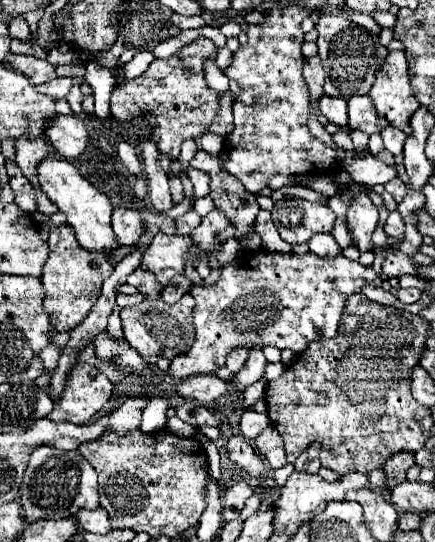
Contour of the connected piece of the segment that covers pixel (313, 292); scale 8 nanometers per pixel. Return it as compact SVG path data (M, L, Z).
M214 250L208 256L208 264L210 270L220 272L220 278L208 288L192 288L190 292L196 300L196 340L188 352L172 360L168 372L174 378L212 374L224 366L232 348L250 348L250 344L260 344L260 348L270 344L298 354L312 340L336 336L346 300L352 294L362 292L366 286L380 288L382 284L372 266L352 262L344 254L334 256L334 260L324 260L312 252L282 256L262 250L252 256L252 268L246 268L240 258L234 258L230 264L220 264L218 250Z

